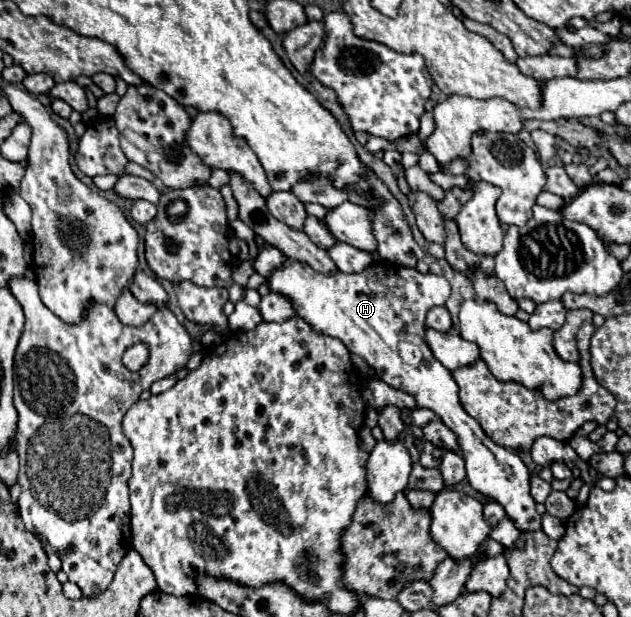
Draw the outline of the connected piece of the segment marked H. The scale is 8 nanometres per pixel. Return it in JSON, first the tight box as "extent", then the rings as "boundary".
{"extent":[267,261,541,531],"boundary":[[[289,261],[289,265],[277,269],[267,283],[271,285],[273,291],[285,295],[299,317],[303,317],[313,329],[317,329],[323,335],[331,335],[337,337],[345,343],[345,347],[363,357],[379,375],[381,381],[385,381],[387,385],[401,389],[401,391],[409,391],[415,395],[417,405],[419,407],[427,407],[431,411],[435,411],[441,421],[457,433],[459,437],[459,447],[461,447],[461,455],[465,459],[465,467],[467,467],[467,479],[471,483],[473,489],[477,489],[479,493],[495,499],[497,503],[503,505],[503,509],[507,511],[507,515],[515,521],[517,529],[521,531],[537,531],[541,529],[541,515],[535,511],[535,501],[529,495],[529,471],[525,467],[525,463],[519,459],[517,453],[507,451],[505,447],[493,443],[481,429],[481,425],[469,417],[465,413],[465,409],[459,403],[459,387],[453,381],[449,369],[445,369],[431,353],[427,343],[423,341],[425,335],[425,317],[429,313],[429,309],[433,309],[435,305],[445,305],[447,297],[449,297],[449,283],[433,273],[419,273],[417,269],[411,267],[397,267],[393,263],[375,263],[369,265],[367,269],[363,269],[361,273],[321,273],[315,269],[309,269],[309,265],[299,263],[299,261]]]}

